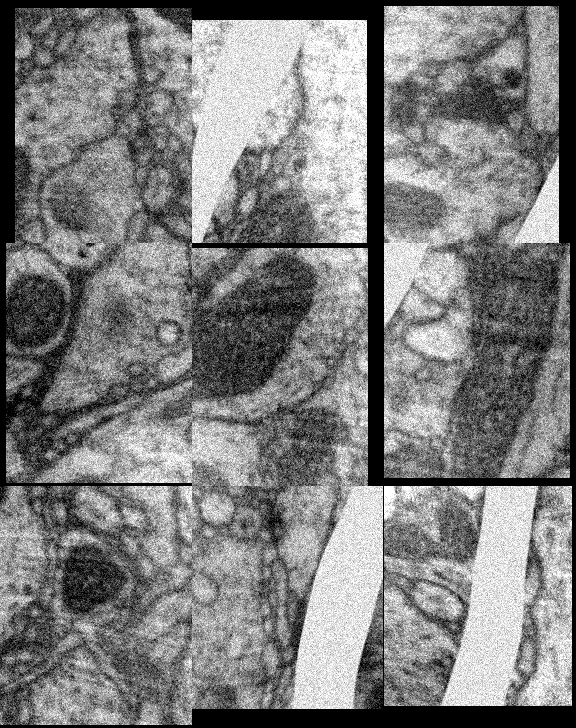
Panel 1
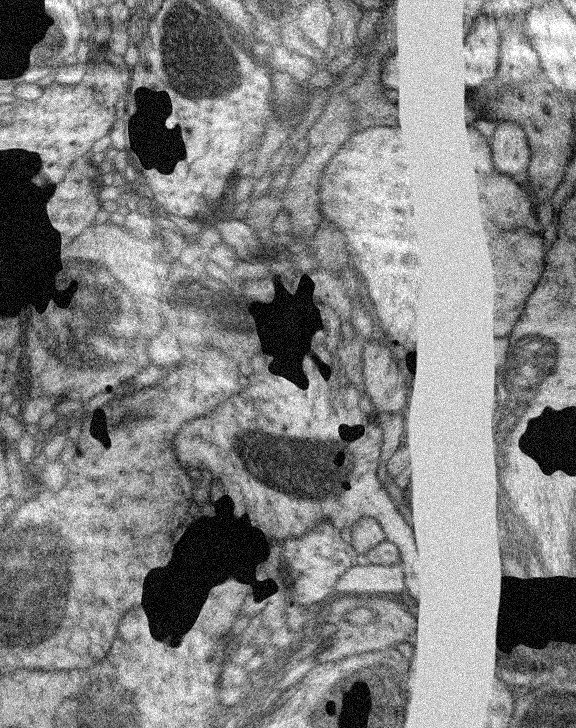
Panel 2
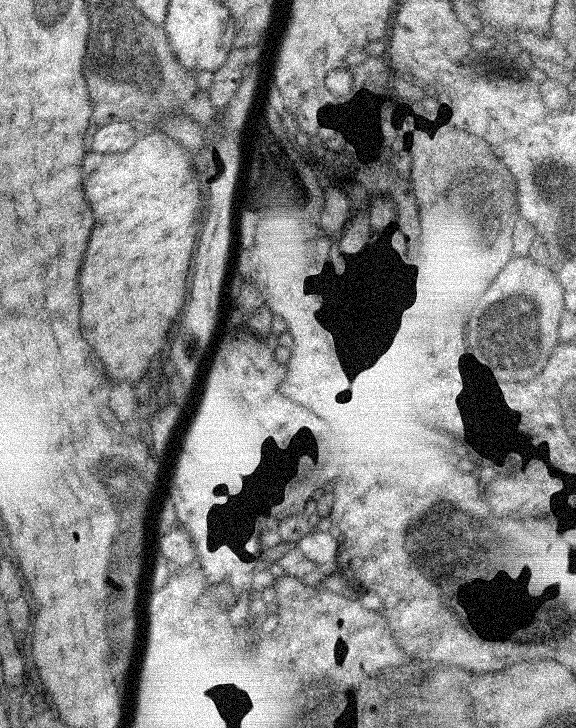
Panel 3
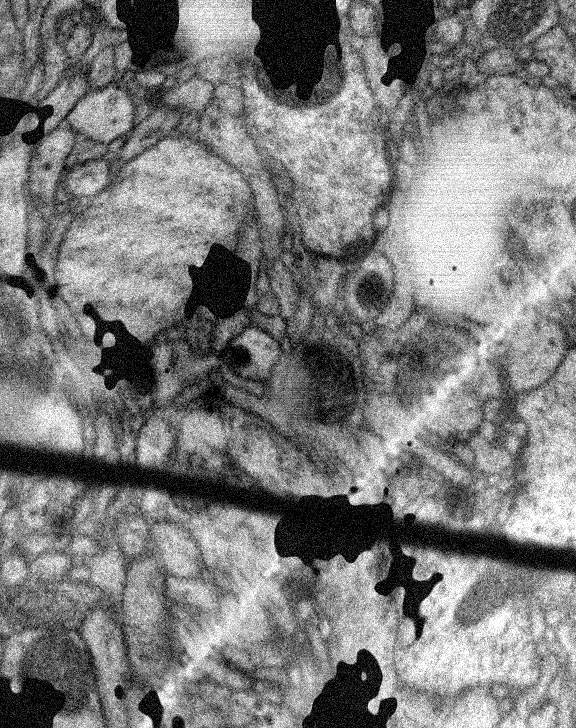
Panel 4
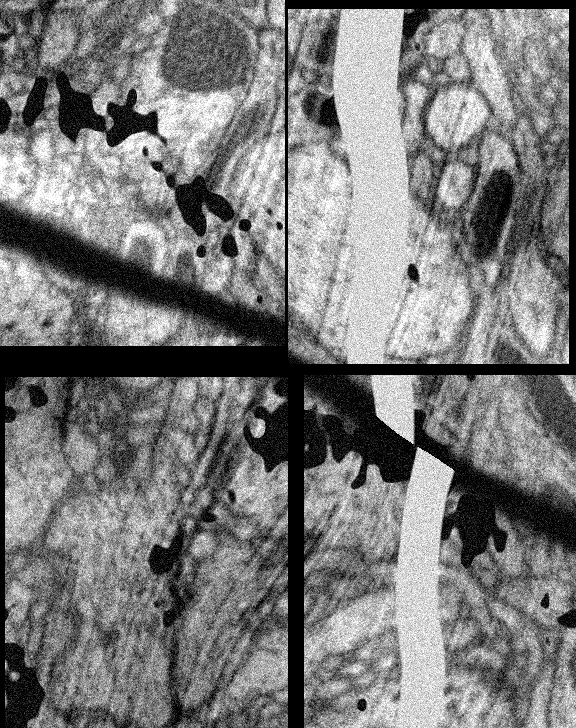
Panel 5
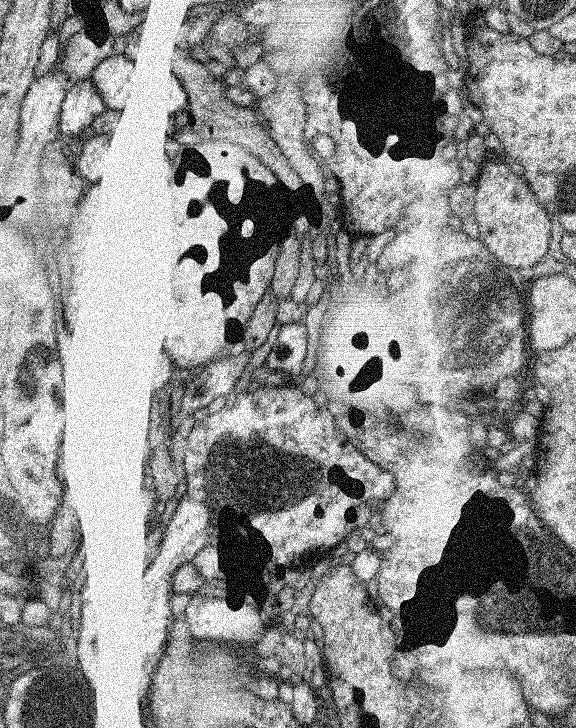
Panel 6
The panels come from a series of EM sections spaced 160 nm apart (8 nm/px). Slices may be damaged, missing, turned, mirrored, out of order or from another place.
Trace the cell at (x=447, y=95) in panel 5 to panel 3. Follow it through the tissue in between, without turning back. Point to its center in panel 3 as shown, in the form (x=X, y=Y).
(x=203, y=34)

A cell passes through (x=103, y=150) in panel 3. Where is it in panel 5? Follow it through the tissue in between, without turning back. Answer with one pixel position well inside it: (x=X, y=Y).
(x=453, y=183)

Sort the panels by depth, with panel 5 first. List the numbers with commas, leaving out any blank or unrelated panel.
5, 4, 6, 2, 1, 3

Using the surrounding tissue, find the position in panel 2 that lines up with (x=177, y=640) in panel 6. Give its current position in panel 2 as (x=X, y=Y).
(x=410, y=608)

